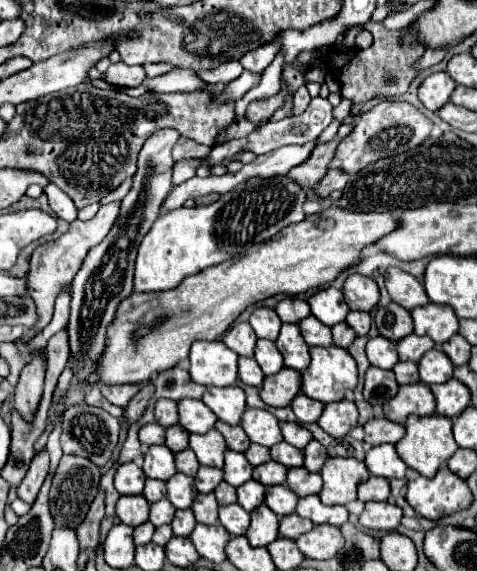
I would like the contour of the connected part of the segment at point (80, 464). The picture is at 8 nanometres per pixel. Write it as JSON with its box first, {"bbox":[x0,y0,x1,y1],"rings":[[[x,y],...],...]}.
{"bbox":[51,455,99,529],"rings":[[[63,455],[59,461],[59,467],[55,471],[53,487],[51,487],[51,515],[55,519],[57,527],[71,527],[77,529],[79,523],[85,519],[91,501],[95,499],[99,491],[99,467],[93,465],[85,457],[77,455]]]}

